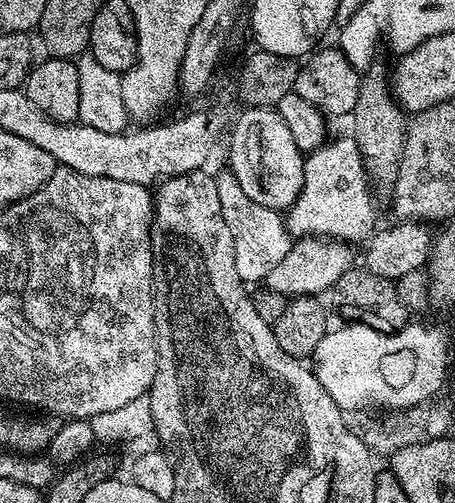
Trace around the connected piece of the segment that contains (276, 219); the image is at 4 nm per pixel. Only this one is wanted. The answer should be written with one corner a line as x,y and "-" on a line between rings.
231,171
215,173
218,186
218,202
222,202
222,218
226,218
226,226
230,226
230,238
234,238
234,266
238,270
238,278
245,282
262,282
282,258
291,250
293,237
288,235
288,227
283,215
275,208
267,208
254,198
243,193

